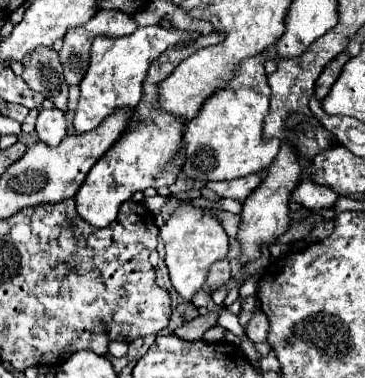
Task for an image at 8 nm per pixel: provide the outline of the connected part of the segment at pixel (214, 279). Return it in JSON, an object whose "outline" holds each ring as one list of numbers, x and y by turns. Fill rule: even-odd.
{"outline":[[223,258,219,262,215,262,207,274,207,284,211,290,217,290,219,286,223,286,227,280,231,278,231,266,229,266,229,258]]}

